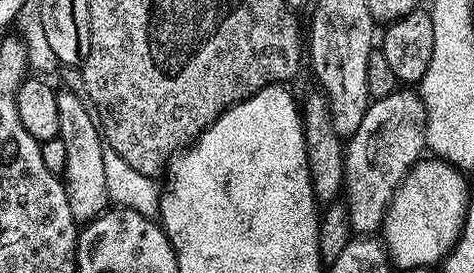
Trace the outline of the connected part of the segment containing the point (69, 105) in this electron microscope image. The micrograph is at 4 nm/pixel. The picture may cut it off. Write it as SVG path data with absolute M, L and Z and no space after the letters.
M63 89L57 91L59 137L63 141L64 147L67 148L67 165L63 176L67 205L71 205L73 220L84 225L106 210L110 206L110 202L107 193L107 180L105 180L103 170L105 140L94 112L87 106L86 100L80 94L78 95L73 91L63 91Z

